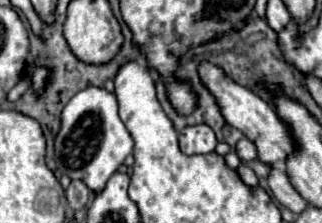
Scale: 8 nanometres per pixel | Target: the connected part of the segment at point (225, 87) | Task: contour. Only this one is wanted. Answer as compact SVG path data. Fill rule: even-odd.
M201 62L197 72L199 72L199 78L205 84L205 88L213 94L215 102L219 104L221 116L225 118L225 122L229 126L241 130L257 146L257 154L259 154L261 162L273 164L277 160L285 160L295 150L295 142L291 138L289 126L285 122L281 122L281 118L277 116L277 112L271 108L269 102L265 102L261 96L257 96L251 88L241 86L235 80L231 80L229 76L225 76L225 72L211 62Z

